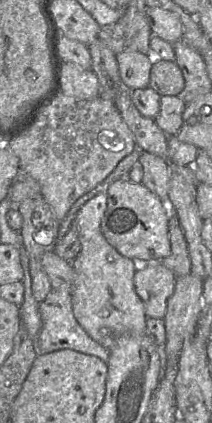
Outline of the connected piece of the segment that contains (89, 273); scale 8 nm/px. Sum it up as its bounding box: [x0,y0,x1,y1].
[70,192,147,350]

